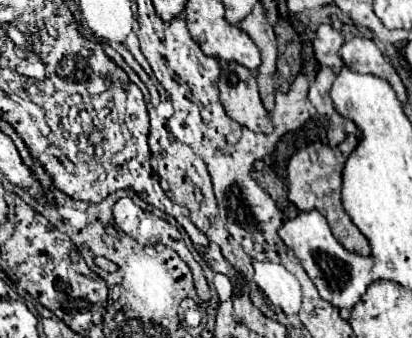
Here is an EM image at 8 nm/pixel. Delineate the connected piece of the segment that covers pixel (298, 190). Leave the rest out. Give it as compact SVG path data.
M321 142L305 146L289 160L289 166L287 166L289 200L299 208L299 212L319 210L327 218L333 236L345 250L361 254L361 256L369 256L371 248L369 248L367 238L359 232L359 228L351 222L351 218L345 214L341 206L341 172L343 172L343 160L335 156L335 150L331 146L321 144Z

